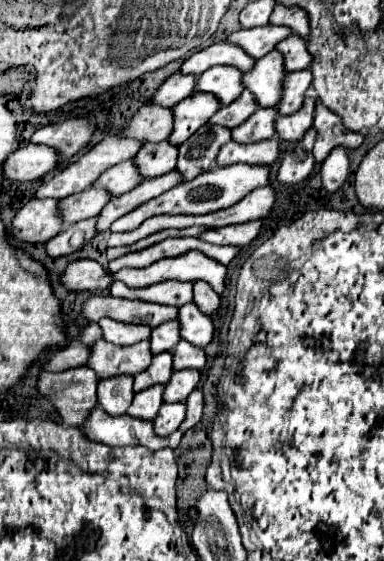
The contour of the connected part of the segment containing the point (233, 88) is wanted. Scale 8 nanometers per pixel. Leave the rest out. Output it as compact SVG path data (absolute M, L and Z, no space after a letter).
M231 66L209 68L199 76L193 92L211 92L219 98L221 106L227 106L245 90L243 84L239 84L239 76L243 76L239 68L231 68Z

